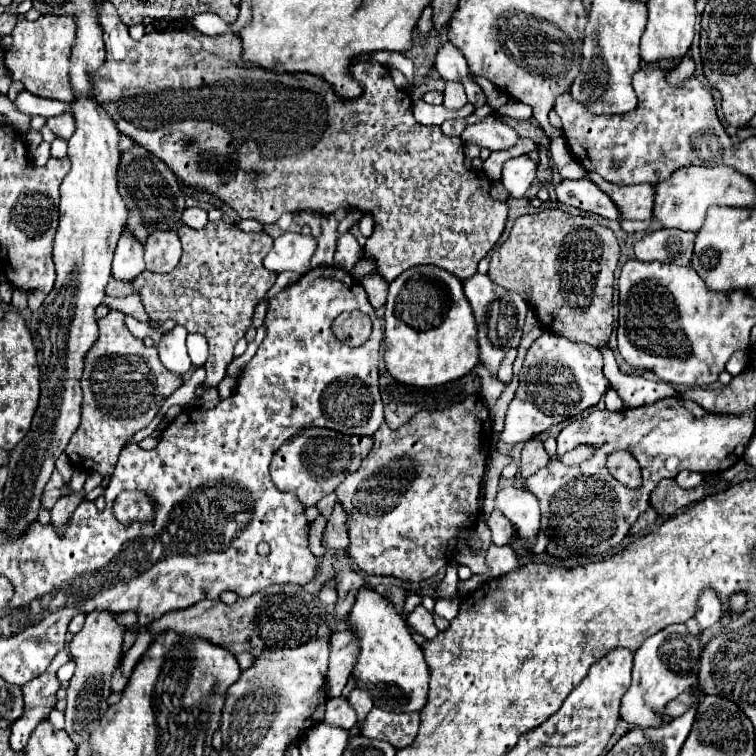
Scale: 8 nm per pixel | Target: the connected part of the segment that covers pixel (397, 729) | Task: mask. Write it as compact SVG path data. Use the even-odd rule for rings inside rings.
M372 708L368 716L358 722L360 734L374 740L384 740L394 748L406 748L414 742L420 726L420 712L384 712L380 708Z

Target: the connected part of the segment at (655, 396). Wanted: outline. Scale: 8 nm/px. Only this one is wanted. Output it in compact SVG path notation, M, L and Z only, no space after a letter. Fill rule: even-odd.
M606 346L604 350L600 350L604 356L604 374L610 380L612 388L618 392L618 396L624 402L624 408L634 408L634 406L644 406L644 404L652 404L656 400L668 398L668 396L676 396L676 388L666 384L666 382L652 382L646 380L638 374L622 374L618 370L618 364L614 360L614 354L610 352L610 348Z

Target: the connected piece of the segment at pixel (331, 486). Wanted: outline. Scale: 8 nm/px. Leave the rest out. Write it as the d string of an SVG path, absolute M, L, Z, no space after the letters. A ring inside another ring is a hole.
M304 428L296 436L288 438L280 450L276 450L270 462L270 476L280 492L296 496L306 508L316 506L316 502L334 492L348 474L360 468L370 450L370 436L348 436L330 428Z

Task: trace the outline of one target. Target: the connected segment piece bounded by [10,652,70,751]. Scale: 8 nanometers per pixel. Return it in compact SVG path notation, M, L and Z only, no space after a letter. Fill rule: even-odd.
M60 652L44 674L40 674L38 678L22 686L25 710L23 716L11 728L10 746L13 750L24 748L35 727L43 718L48 717L50 710L54 708L54 694L60 688L56 670L68 660L70 660L70 654Z

